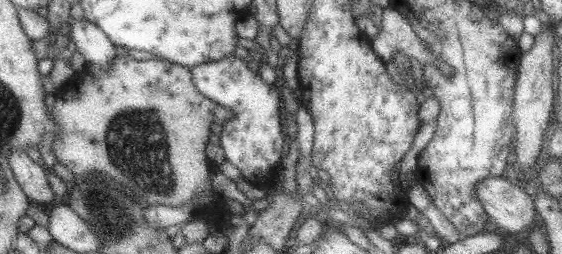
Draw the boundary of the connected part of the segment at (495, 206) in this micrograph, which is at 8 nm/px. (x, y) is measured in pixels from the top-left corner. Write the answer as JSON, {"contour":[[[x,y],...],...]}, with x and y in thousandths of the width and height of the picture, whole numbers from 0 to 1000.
{"contour":[[[890,697],[852,709],[843,724],[842,748],[872,874],[881,874],[891,913],[918,917],[934,906],[938,894],[945,898],[952,878],[959,874],[948,772],[945,772],[941,748],[927,744],[927,736],[909,724],[909,717],[902,717],[902,709]]]}

